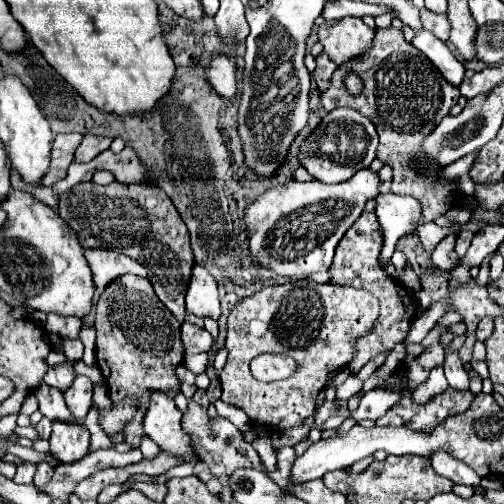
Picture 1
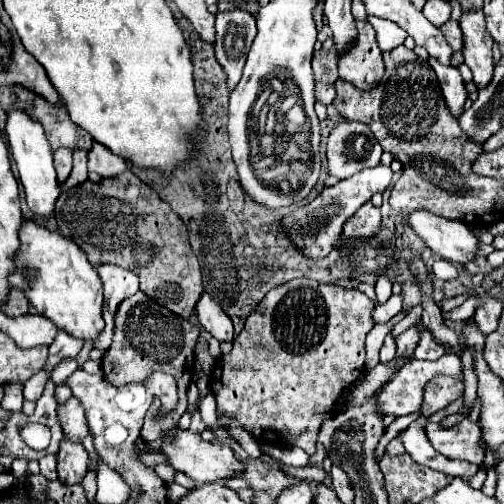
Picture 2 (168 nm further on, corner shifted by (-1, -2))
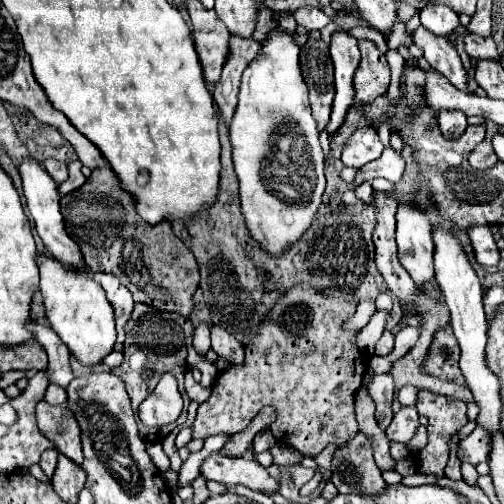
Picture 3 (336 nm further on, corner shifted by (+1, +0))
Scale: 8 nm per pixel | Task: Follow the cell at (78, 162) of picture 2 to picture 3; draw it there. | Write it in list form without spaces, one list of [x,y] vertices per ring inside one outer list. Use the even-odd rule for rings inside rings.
[[[75,160],[75,162],[71,162],[69,166],[67,166],[67,170],[69,170],[69,178],[65,180],[65,182],[61,182],[61,184],[57,184],[59,188],[59,194],[61,196],[65,196],[65,194],[69,194],[69,192],[73,192],[73,190],[77,190],[79,186],[83,186],[85,184],[85,176],[81,174],[81,162],[79,160]]]

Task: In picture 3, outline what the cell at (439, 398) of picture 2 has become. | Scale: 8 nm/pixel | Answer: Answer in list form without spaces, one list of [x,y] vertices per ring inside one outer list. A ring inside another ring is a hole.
[[[419,392],[415,408],[417,408],[419,416],[429,418],[429,424],[427,424],[427,444],[417,452],[417,456],[413,456],[413,460],[415,460],[413,464],[423,474],[443,476],[443,470],[445,470],[447,460],[449,460],[449,442],[459,432],[459,428],[467,424],[467,406],[455,398],[437,396],[431,392]]]

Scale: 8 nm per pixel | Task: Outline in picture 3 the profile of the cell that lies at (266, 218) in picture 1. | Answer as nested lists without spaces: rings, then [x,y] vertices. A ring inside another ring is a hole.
[[[389,146],[389,148],[383,150],[381,158],[365,164],[365,166],[359,170],[353,186],[359,186],[361,182],[369,182],[369,180],[379,178],[379,176],[381,176],[381,178],[387,178],[387,180],[391,180],[391,182],[399,182],[403,170],[405,170],[405,160],[403,160],[403,156]]]

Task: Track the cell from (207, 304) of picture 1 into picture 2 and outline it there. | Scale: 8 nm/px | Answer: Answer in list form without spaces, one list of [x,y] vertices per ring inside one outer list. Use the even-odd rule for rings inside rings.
[[[207,292],[201,294],[197,306],[195,306],[195,314],[199,324],[219,342],[221,340],[233,340],[233,322],[231,318],[227,318],[227,314],[223,312],[223,308],[219,306],[219,302],[215,302]]]

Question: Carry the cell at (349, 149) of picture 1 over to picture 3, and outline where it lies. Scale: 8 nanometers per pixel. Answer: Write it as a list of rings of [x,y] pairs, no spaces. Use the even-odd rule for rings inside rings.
[[[371,126],[369,128],[359,128],[347,140],[347,144],[343,148],[343,154],[341,154],[341,160],[343,160],[345,166],[361,168],[367,162],[379,158],[381,152],[383,152],[383,148],[385,146],[381,144],[375,128],[371,128]]]

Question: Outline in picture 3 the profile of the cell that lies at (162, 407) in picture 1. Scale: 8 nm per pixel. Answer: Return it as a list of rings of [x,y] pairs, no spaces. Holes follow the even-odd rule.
[[[213,452],[201,466],[201,474],[207,480],[215,480],[227,486],[243,484],[261,494],[277,494],[277,480],[267,474],[267,470],[253,458],[227,458]]]

